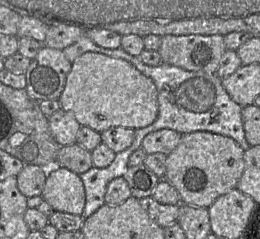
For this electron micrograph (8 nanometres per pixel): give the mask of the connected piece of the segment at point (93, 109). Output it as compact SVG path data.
M86 52L73 62L58 101L81 126L101 133L111 127L140 129L157 117L157 88L131 63L106 54Z

